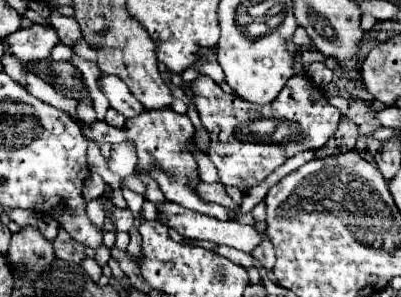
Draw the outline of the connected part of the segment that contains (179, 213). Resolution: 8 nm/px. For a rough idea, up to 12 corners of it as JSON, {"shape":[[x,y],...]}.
{"shape":[[172,201],[158,213],[186,239],[250,253],[260,243],[252,225],[218,221]]}

